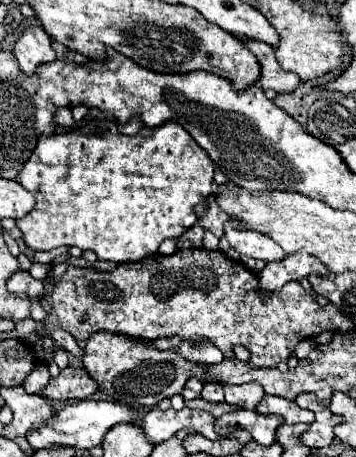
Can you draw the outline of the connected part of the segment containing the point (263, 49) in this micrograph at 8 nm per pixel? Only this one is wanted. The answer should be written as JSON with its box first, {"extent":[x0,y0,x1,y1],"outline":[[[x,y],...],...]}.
{"extent":[243,40,299,92],"outline":[[[243,40],[243,44],[257,56],[261,64],[261,84],[265,90],[275,90],[275,92],[293,92],[299,86],[299,78],[293,72],[287,72],[279,66],[273,48],[269,44],[263,44],[259,40]]]}

